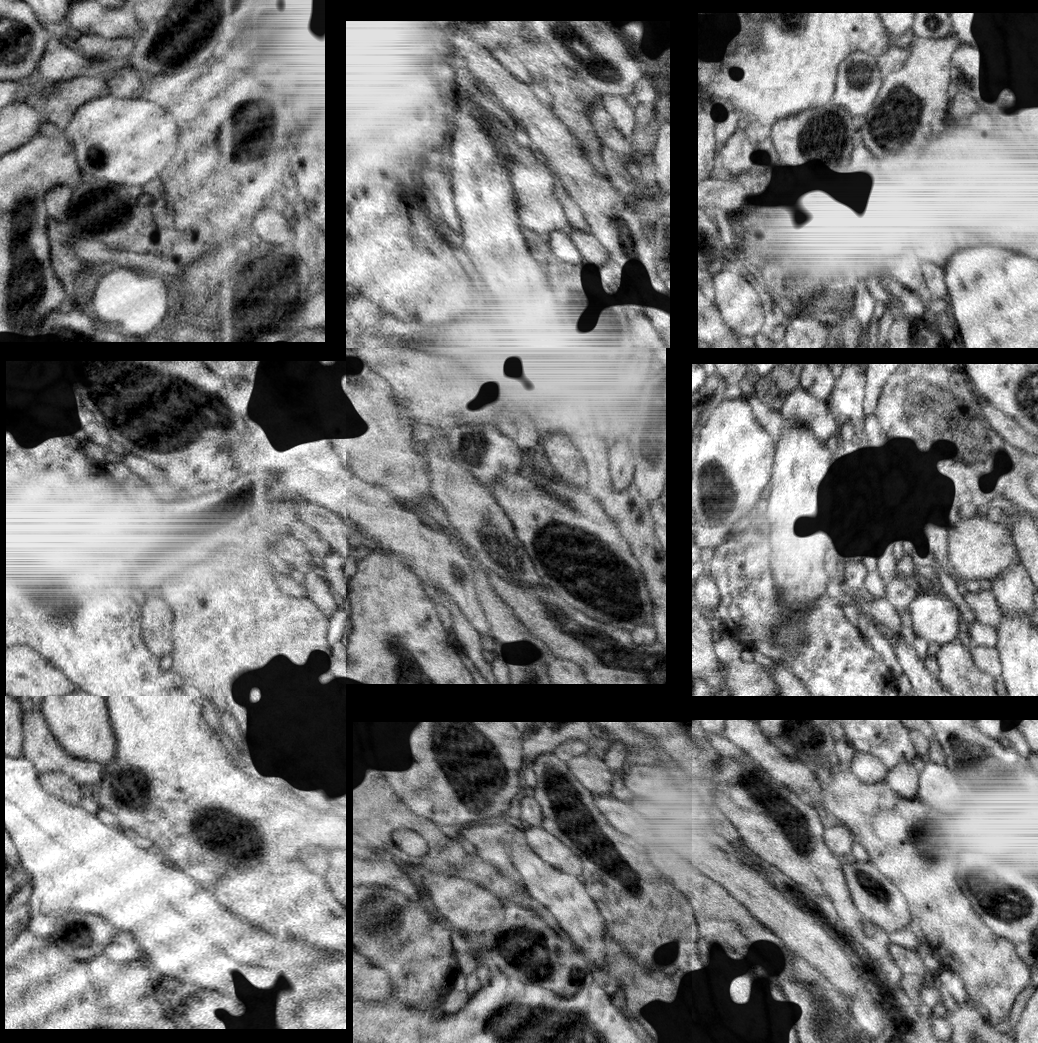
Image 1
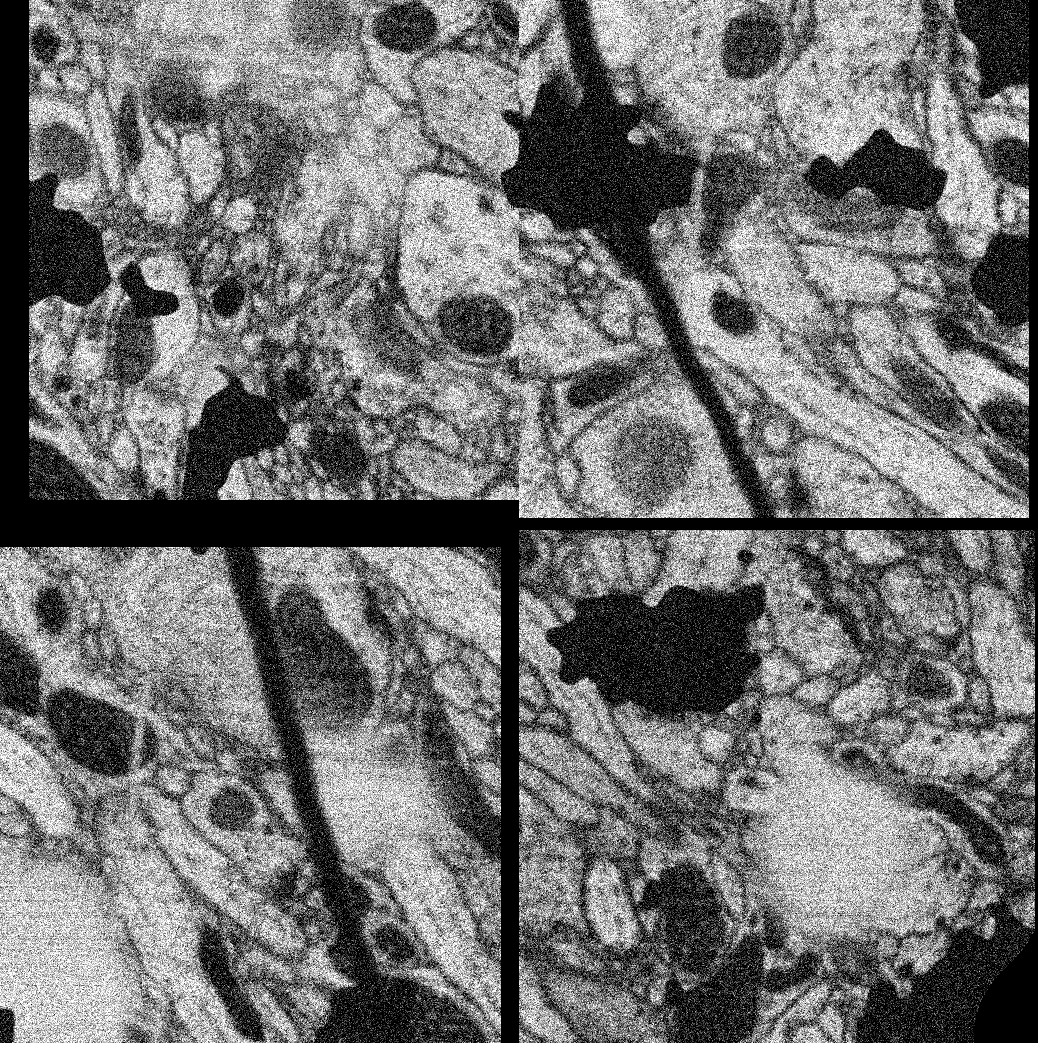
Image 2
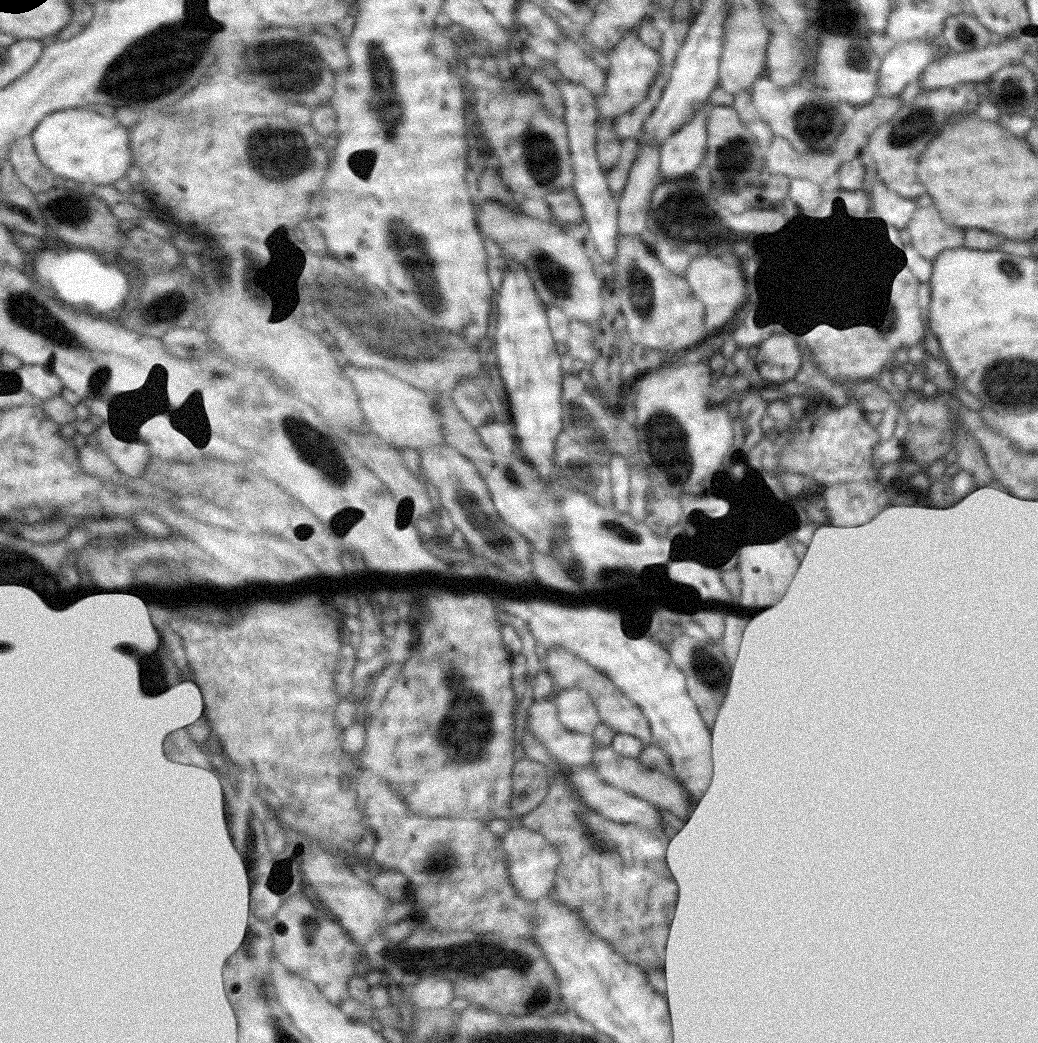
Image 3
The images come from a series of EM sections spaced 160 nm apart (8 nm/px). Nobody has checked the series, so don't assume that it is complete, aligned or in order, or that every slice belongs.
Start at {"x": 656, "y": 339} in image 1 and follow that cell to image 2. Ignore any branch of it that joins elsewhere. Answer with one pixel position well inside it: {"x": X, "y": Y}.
{"x": 103, "y": 130}

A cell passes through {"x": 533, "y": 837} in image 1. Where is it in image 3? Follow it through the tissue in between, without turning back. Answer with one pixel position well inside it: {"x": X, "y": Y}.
{"x": 536, "y": 866}

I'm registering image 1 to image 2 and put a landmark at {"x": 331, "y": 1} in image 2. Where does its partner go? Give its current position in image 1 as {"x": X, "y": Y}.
{"x": 829, "y": 118}

